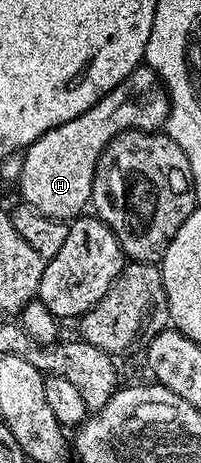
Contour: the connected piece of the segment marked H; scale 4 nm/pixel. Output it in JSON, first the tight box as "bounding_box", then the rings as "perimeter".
{"bounding_box":[19,64,169,218],"perimeter":[[[146,64],[137,66],[122,84],[101,96],[89,110],[46,132],[23,151],[19,159],[19,197],[51,218],[81,217],[91,203],[96,165],[110,140],[126,130],[159,131],[168,121],[169,105],[168,91],[159,76]]]}

